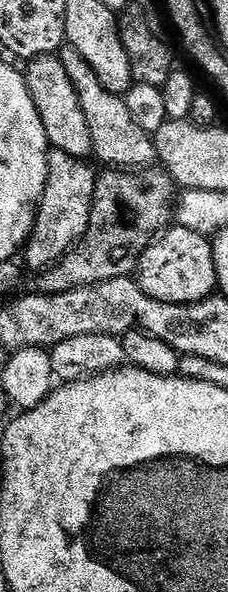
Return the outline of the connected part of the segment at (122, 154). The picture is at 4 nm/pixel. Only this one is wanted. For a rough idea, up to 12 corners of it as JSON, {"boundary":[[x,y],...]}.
{"boundary":[[81,52],[58,58],[77,88],[94,157],[147,168],[155,143]]}

